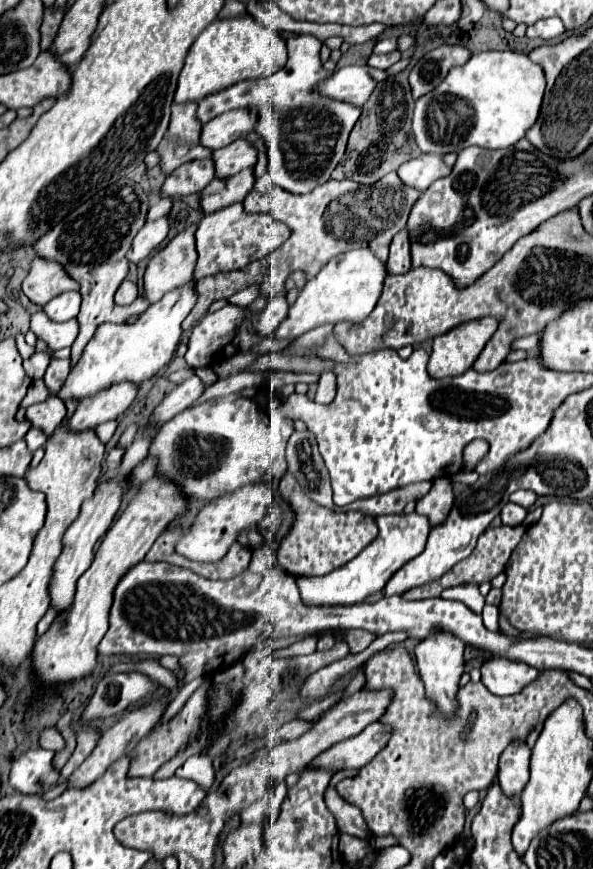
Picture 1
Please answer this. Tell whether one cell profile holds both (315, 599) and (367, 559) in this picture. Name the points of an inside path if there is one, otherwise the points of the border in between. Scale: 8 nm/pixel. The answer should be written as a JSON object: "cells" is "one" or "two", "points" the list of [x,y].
{"cells":"one","points":[[342,581]]}

